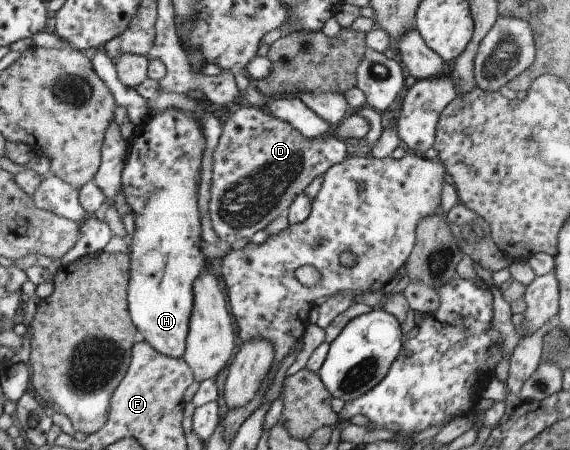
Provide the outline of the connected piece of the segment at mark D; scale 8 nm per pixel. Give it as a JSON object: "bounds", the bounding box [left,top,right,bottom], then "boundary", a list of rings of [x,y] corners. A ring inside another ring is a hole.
{"bounds":[207,103,347,248],"boundary":[[[245,103],[220,124],[220,135],[211,156],[211,178],[207,212],[212,230],[219,240],[226,240],[232,248],[244,248],[252,234],[266,228],[278,216],[286,216],[288,205],[318,176],[323,176],[332,166],[347,160],[345,142],[324,133],[318,128],[314,138],[304,138],[290,124],[280,118],[270,118],[256,107]]]}

